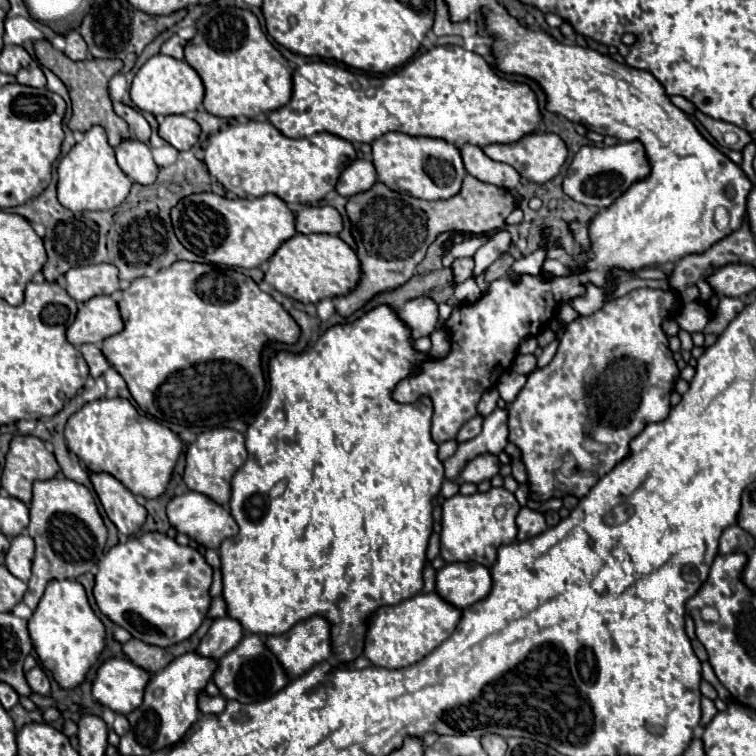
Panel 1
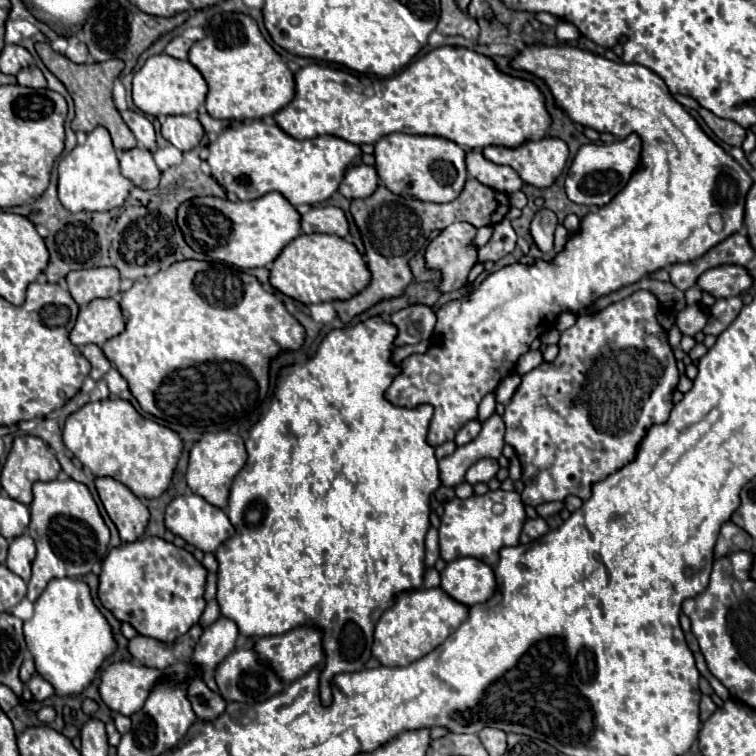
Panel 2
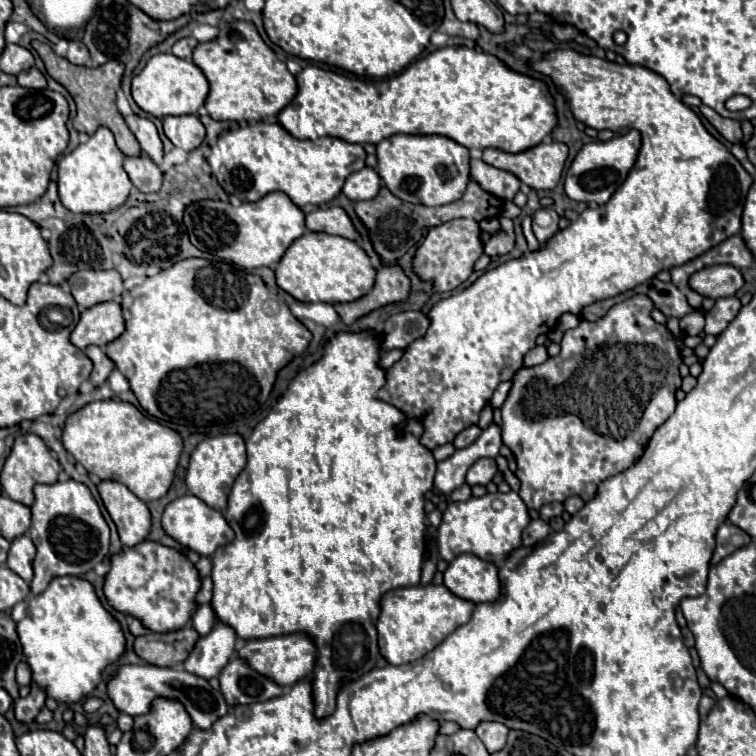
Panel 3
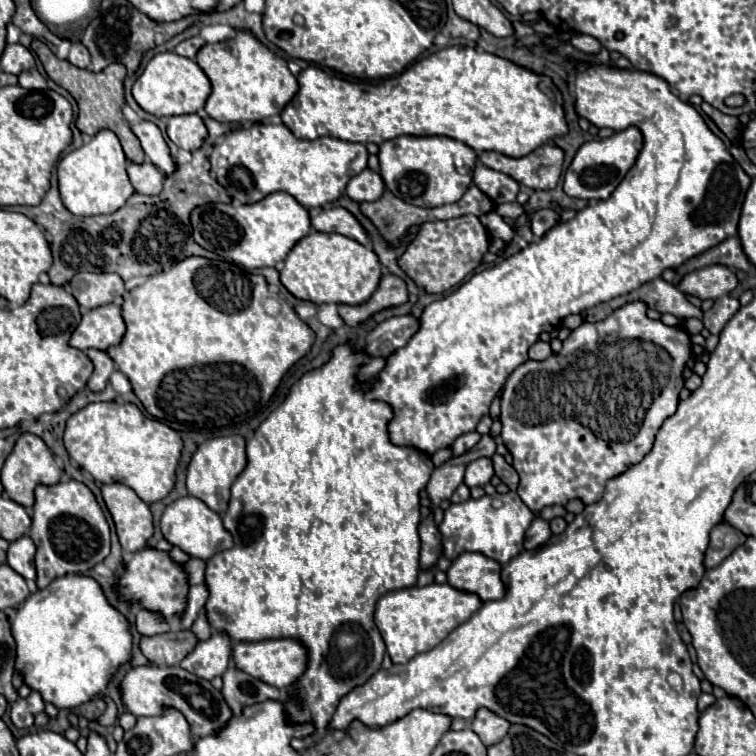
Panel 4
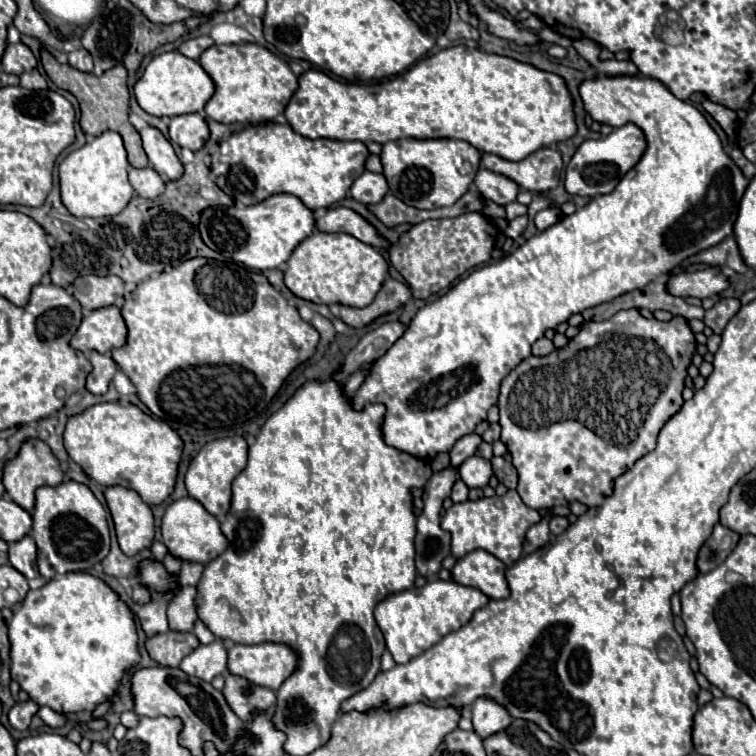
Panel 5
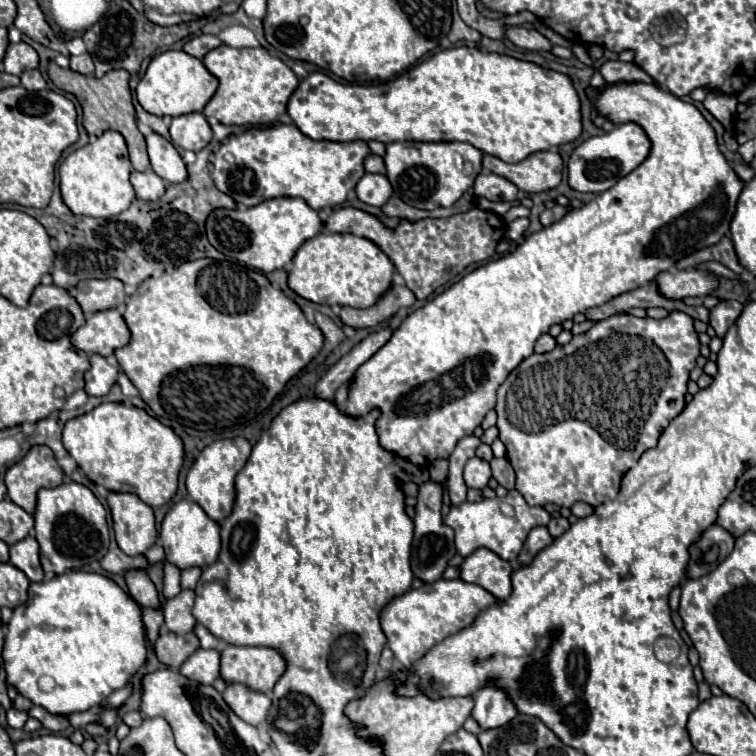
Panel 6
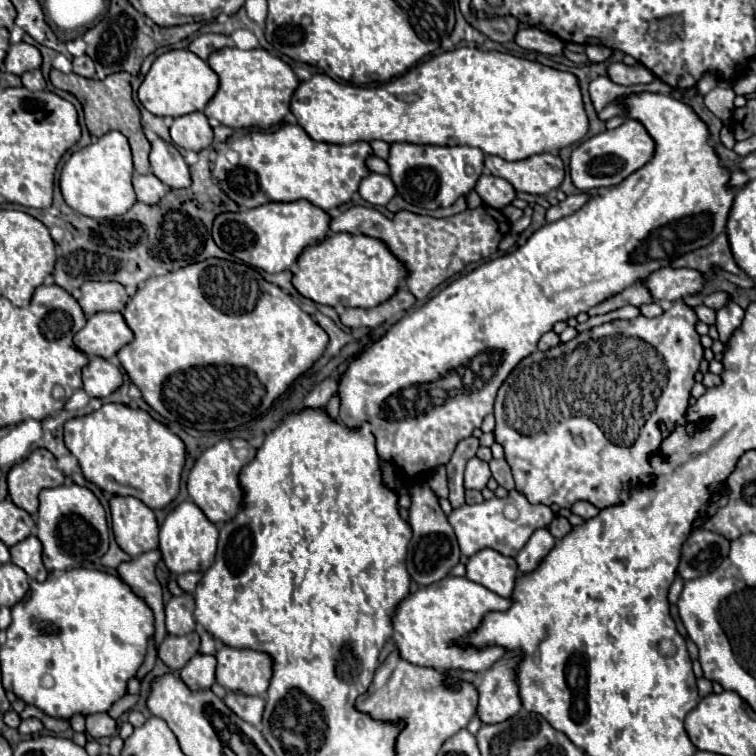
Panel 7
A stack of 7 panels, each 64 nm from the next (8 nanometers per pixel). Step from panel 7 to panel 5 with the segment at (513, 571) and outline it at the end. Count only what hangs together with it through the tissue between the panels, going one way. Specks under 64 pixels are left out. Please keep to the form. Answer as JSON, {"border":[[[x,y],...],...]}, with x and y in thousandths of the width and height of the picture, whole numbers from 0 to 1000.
{"border":[[[627,728],[608,738],[598,751],[603,770],[635,778],[646,791],[672,791],[669,746],[643,728]]]}

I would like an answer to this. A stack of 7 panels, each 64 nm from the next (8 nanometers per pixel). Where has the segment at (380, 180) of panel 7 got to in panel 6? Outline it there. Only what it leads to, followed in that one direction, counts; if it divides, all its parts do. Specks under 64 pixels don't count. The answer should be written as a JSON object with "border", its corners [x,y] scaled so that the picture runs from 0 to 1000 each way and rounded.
{"border":[[[481,230],[471,243],[471,257],[489,272],[508,272],[519,259],[519,246],[508,230]]]}

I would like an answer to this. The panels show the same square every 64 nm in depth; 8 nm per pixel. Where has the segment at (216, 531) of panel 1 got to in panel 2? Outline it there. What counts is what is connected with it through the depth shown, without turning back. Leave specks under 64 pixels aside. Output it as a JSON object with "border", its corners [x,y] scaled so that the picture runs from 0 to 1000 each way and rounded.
{"border":[[[243,653],[243,656],[230,659],[230,661],[220,669],[217,693],[220,693],[220,698],[222,698],[228,706],[238,709],[243,717],[254,720],[257,725],[262,725],[262,728],[267,728],[267,730],[286,730],[286,725],[288,725],[294,717],[299,717],[302,712],[307,712],[310,704],[312,704],[310,696],[304,693],[304,688],[302,688],[302,683],[299,683],[291,672],[275,667],[275,664],[272,664],[267,656],[262,656],[262,653]]]}

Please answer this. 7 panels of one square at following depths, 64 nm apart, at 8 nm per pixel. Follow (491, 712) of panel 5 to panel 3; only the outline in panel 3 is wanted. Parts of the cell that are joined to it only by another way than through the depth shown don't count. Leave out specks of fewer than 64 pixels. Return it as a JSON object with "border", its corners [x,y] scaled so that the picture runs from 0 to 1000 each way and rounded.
{"border":[[[640,955],[640,958],[632,958],[632,960],[627,963],[627,968],[630,968],[630,974],[640,981],[640,987],[643,987],[646,995],[659,995],[659,992],[664,992],[667,984],[669,984],[672,960],[669,960],[669,958],[656,958],[656,955],[651,955],[651,958]]]}

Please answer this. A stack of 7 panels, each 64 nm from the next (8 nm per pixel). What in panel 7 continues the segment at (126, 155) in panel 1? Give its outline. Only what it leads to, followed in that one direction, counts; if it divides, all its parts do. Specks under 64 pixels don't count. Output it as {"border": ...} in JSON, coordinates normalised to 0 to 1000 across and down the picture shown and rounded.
{"border":[[[177,230],[175,243],[177,243],[177,251],[180,251],[183,267],[198,270],[198,272],[209,270],[220,257],[217,243],[204,230],[190,230],[190,233],[188,230]]]}

